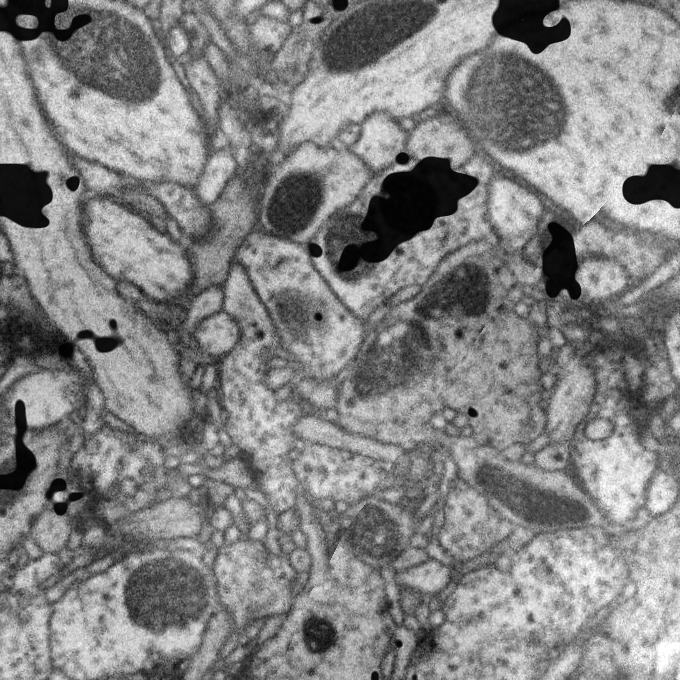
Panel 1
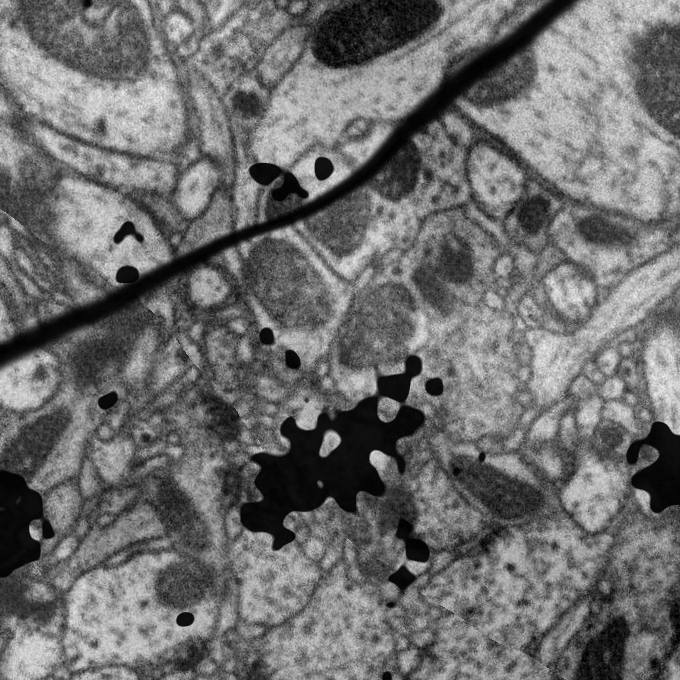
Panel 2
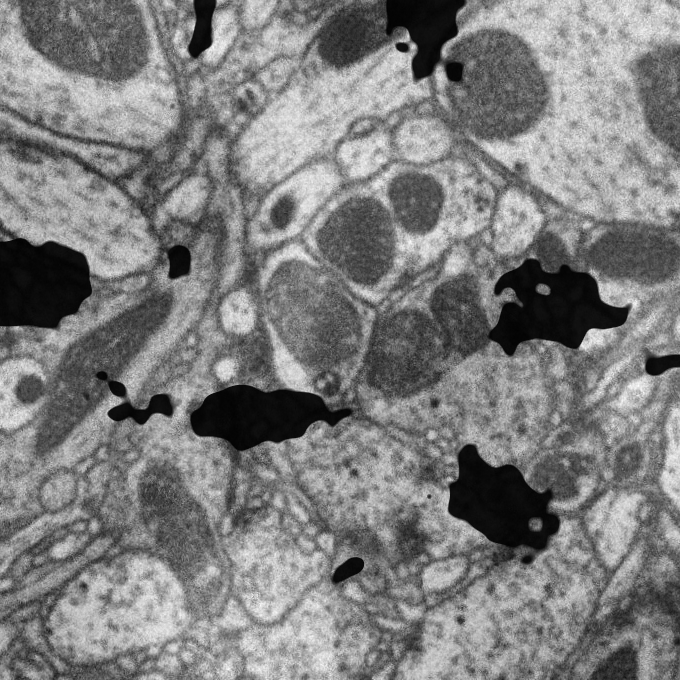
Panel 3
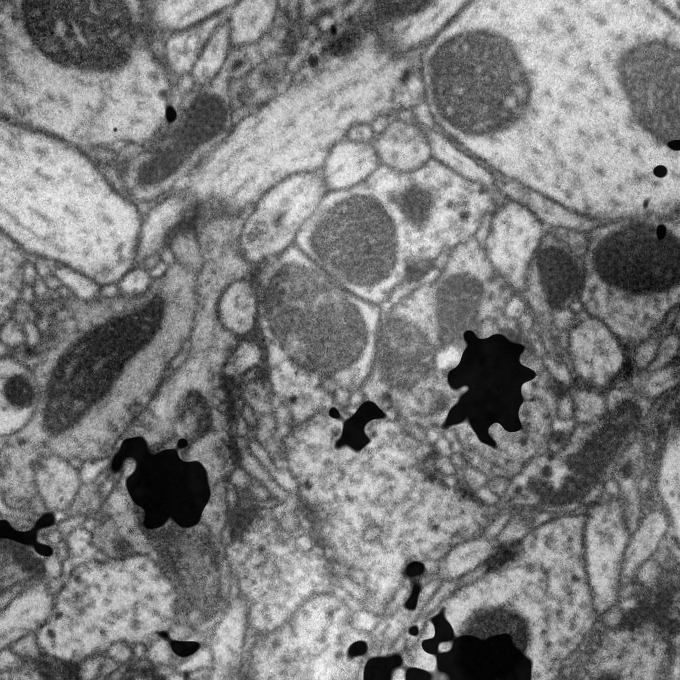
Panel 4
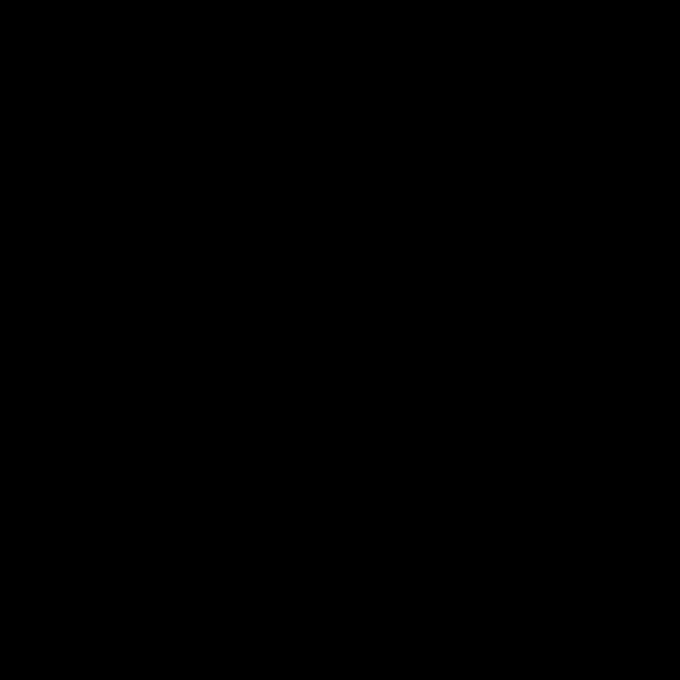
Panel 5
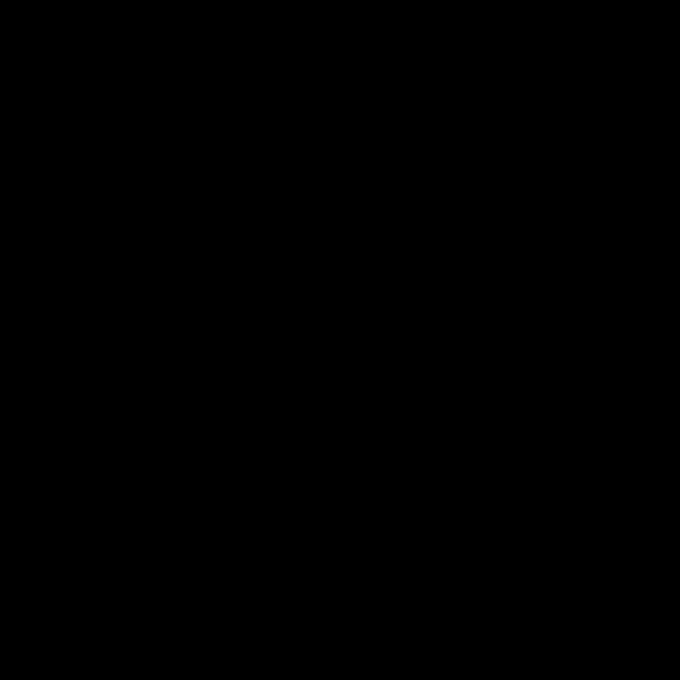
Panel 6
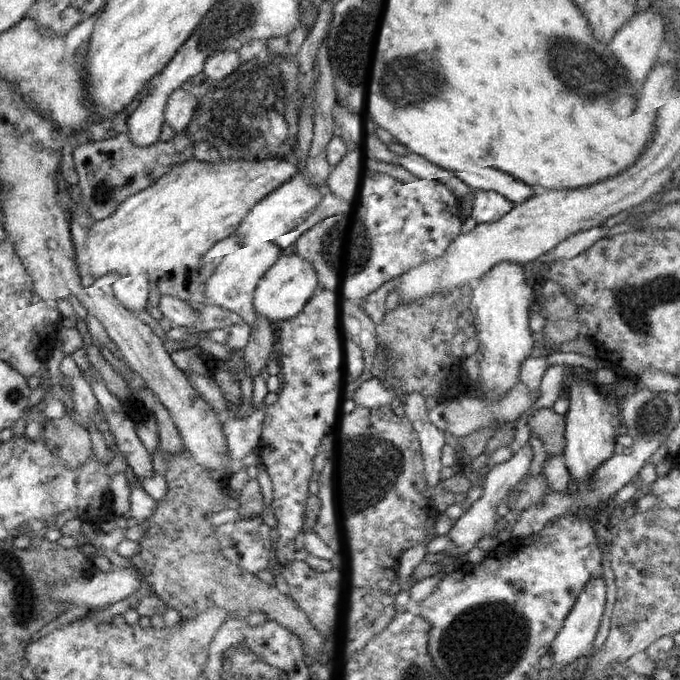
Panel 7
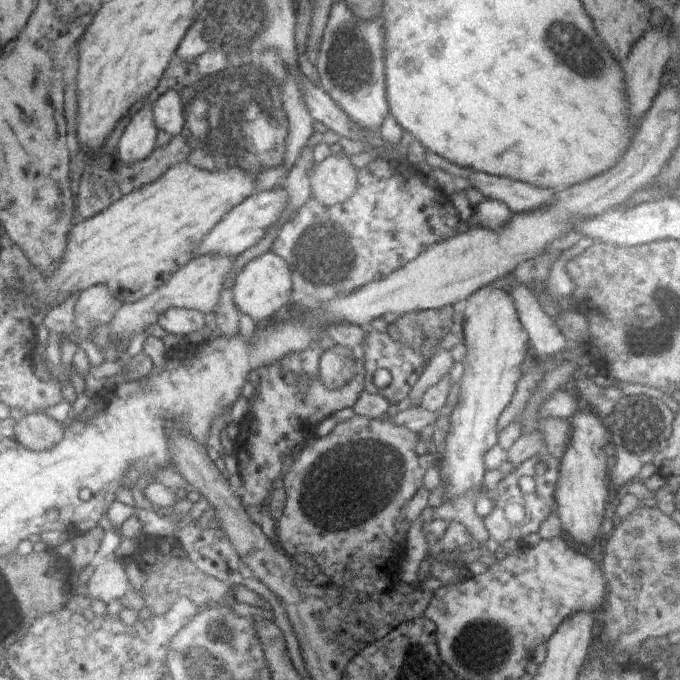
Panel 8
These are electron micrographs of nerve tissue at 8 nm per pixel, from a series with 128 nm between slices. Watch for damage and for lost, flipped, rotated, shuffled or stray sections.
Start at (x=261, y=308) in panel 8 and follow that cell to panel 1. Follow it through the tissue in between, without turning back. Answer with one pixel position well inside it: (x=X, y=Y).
(x=218, y=335)

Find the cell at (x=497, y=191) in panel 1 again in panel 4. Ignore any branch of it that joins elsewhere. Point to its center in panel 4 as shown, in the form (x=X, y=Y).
(x=516, y=233)

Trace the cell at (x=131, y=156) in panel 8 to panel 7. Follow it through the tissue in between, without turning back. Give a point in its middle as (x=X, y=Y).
(x=266, y=5)

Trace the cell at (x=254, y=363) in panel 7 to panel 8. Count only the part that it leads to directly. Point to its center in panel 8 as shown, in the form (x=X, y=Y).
(x=298, y=185)

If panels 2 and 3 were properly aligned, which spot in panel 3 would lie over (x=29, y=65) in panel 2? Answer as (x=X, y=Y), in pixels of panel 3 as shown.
(x=38, y=70)

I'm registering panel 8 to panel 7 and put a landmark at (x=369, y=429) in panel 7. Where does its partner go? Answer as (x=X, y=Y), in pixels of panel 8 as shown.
(x=373, y=434)

